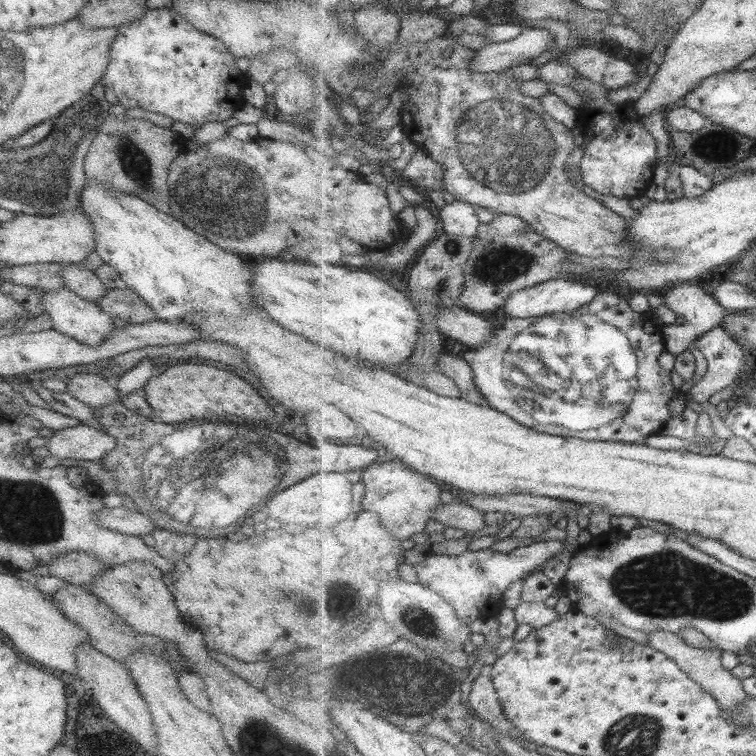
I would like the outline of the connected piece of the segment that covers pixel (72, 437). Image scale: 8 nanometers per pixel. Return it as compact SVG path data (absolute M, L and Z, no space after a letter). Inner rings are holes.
M80 424L75 428L45 432L45 434L48 455L56 455L60 459L75 458L80 462L86 460L100 462L111 450L114 450L117 447L117 440L113 436L102 432L100 428L84 424Z

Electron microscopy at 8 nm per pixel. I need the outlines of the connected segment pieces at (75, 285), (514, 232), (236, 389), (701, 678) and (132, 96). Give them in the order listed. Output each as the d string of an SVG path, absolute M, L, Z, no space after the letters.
M79 263L63 266L61 273L65 280L65 287L84 300L98 304L106 294L106 285L98 275L84 266L79 266Z
M499 214L491 223L482 223L476 248L467 262L466 284L459 302L474 313L506 308L510 297L520 290L564 277L564 262L579 260L557 242L540 234L527 220Z
M178 364L170 366L160 376L155 374L144 386L148 404L160 416L155 418L162 423L186 422L196 418L206 418L214 422L226 422L230 416L248 420L266 420L274 416L272 406L240 376L204 364Z
M661 630L649 635L648 645L657 648L658 651L665 652L669 657L677 660L684 672L689 673L694 680L699 683L710 693L716 697L716 700L721 702L723 715L729 720L730 724L739 726L740 728L754 728L752 723L745 723L743 721L743 708L749 699L749 694L745 689L745 682L734 676L729 668L726 668L723 663L723 651L719 646L714 646L712 649L696 648L690 645L680 635L675 632L668 632Z
M170 7L149 9L142 19L120 26L117 38L111 42L109 57L101 83L105 99L112 105L122 104L127 109L140 107L148 112L158 112L194 128L200 128L207 122L228 120L235 110L246 105L240 90L246 86L249 77L238 70L238 58L222 40L198 30Z

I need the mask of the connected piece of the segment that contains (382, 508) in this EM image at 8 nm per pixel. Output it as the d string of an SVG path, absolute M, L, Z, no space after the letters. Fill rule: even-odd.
M394 459L371 466L370 470L365 470L358 476L366 482L364 497L366 500L363 498L360 504L366 508L366 511L378 513L385 527L402 541L414 538L414 534L426 532L433 514L444 504L442 490L445 485L432 476L418 472L402 460Z

